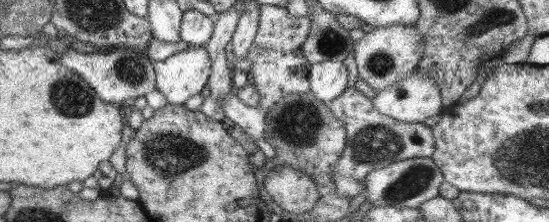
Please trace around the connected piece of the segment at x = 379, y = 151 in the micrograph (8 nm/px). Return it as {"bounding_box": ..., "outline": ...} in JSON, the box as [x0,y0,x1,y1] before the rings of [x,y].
{"bounding_box":[328,88,435,199],"outline":[[[346,88],[328,103],[332,114],[346,128],[347,144],[341,156],[331,167],[331,182],[338,195],[354,199],[364,192],[368,197],[367,175],[371,171],[388,167],[404,159],[431,157],[435,152],[434,131],[425,123],[404,123],[374,109],[372,102],[359,90]]]}

